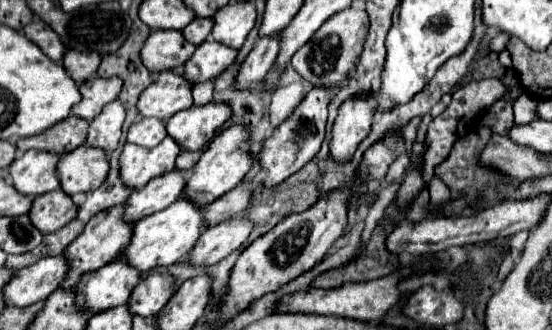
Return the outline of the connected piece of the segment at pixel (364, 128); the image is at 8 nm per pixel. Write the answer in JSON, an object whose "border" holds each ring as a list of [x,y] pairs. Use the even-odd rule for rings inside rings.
{"border":[[[364,94],[364,98],[350,98],[340,106],[330,140],[330,158],[336,164],[352,160],[358,144],[370,132],[372,116],[372,98],[368,98],[368,94]]]}

